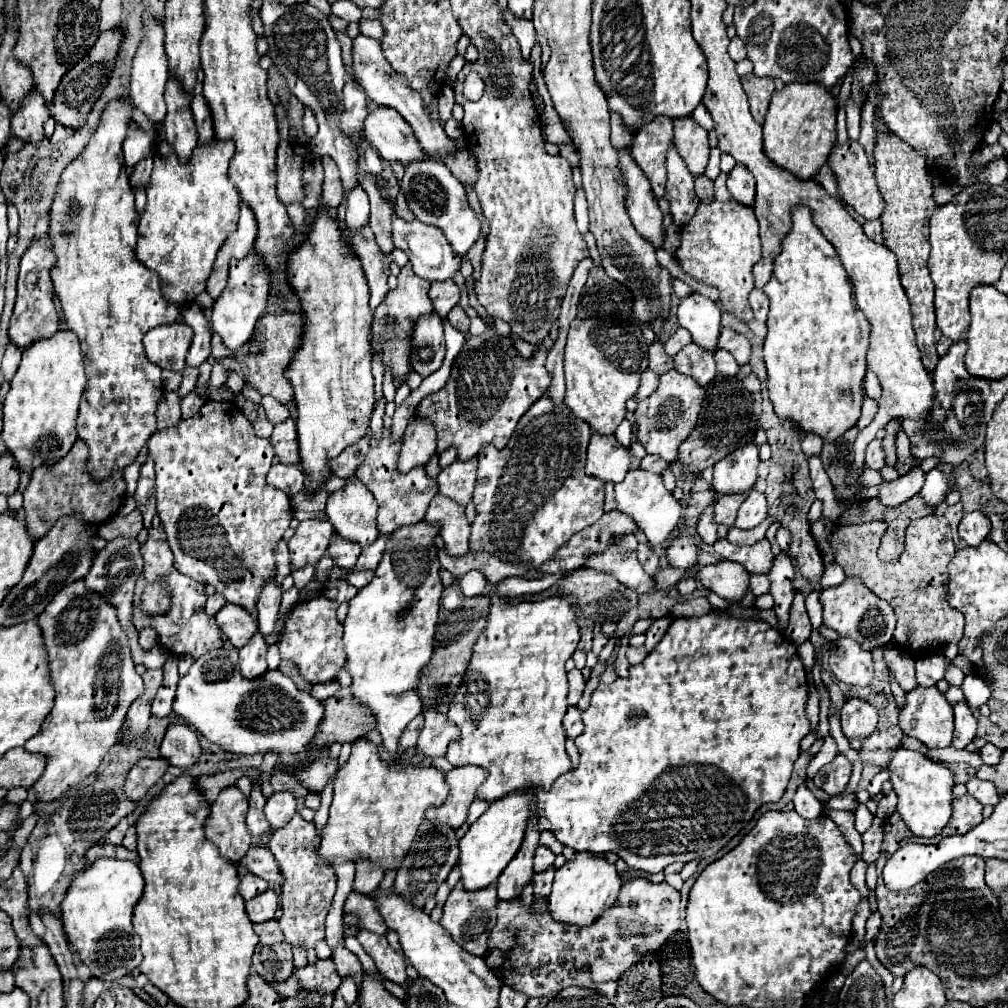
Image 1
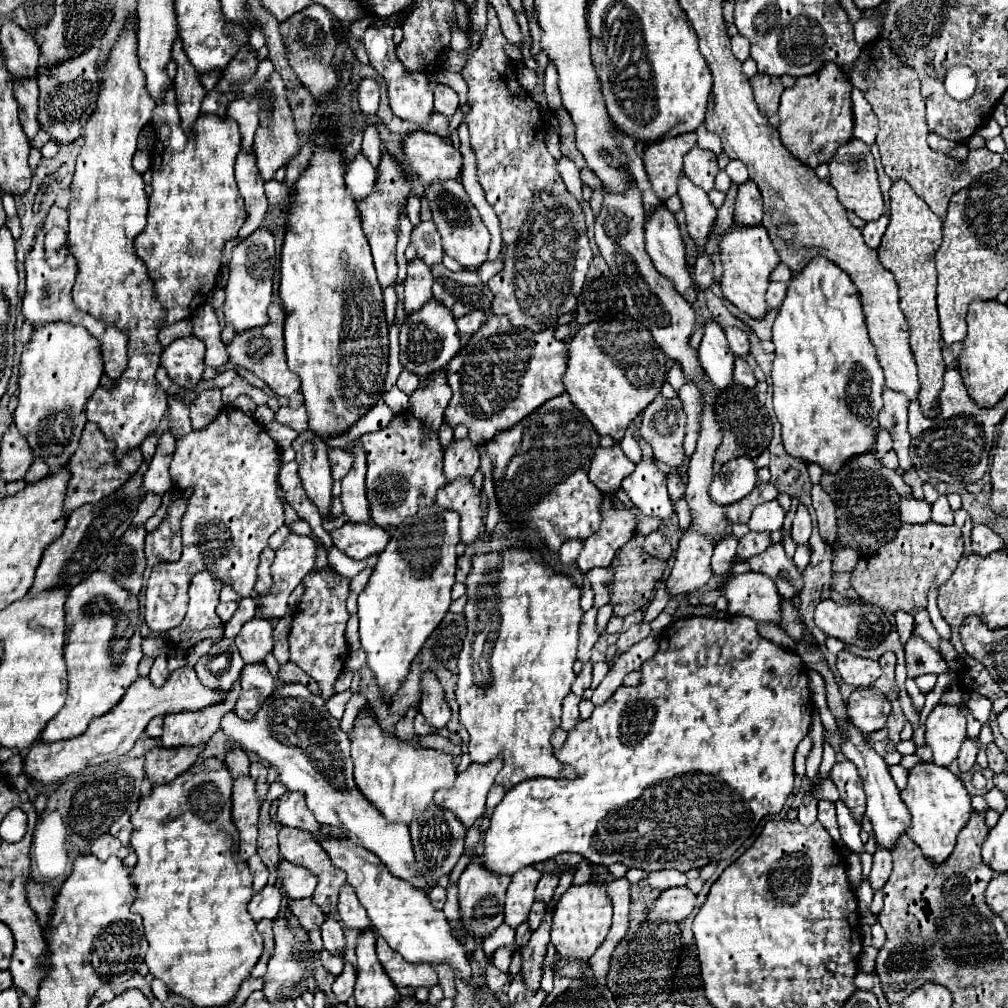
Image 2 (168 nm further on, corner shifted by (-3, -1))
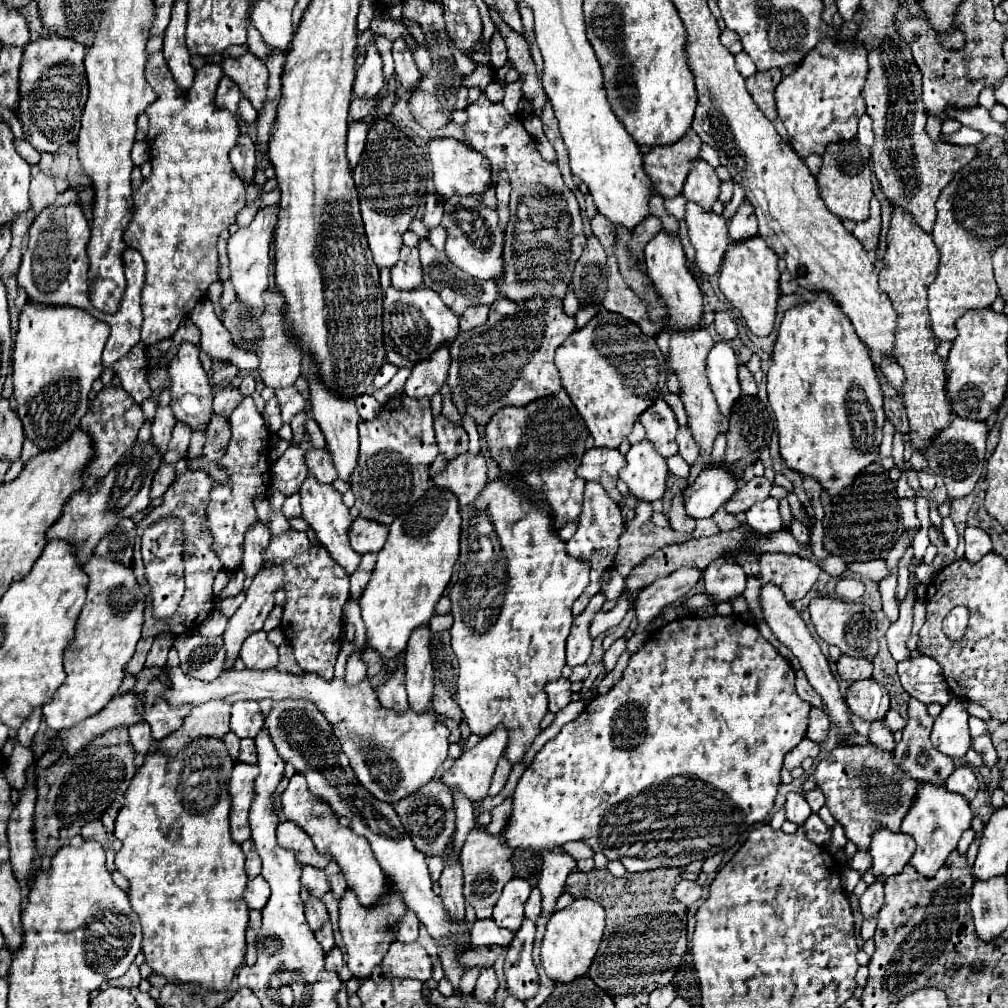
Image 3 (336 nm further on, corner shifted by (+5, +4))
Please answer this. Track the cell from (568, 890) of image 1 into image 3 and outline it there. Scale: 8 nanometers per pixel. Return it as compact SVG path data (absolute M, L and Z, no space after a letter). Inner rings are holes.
M575 900L571 906L555 912L547 924L547 932L541 944L541 966L553 982L571 984L573 980L587 976L593 956L605 932L605 910L593 900Z

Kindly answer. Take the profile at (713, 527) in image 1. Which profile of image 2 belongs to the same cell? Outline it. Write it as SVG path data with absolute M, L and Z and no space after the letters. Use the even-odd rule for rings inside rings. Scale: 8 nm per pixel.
M727 535L721 541L717 541L715 551L713 551L713 559L711 559L713 571L717 575L725 575L731 571L735 549L737 549L737 537L735 535Z

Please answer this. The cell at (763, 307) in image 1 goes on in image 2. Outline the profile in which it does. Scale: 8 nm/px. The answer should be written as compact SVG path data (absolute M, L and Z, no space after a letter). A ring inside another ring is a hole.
M771 283L767 293L765 293L765 301L767 301L767 309L773 311L781 305L783 297L785 297L785 289L787 289L787 283Z

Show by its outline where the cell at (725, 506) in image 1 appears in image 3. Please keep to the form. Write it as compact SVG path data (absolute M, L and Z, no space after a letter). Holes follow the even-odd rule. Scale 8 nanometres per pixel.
M753 478L737 488L737 492L725 504L725 510L729 514L747 512L755 502L769 498L769 490L771 490L771 482L767 478Z

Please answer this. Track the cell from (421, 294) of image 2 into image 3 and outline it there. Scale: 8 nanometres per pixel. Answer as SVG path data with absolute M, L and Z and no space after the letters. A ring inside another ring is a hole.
M401 248L401 258L399 262L391 268L391 284L395 288L415 288L421 286L423 282L423 272L421 272L421 264L419 264L419 252L417 248Z

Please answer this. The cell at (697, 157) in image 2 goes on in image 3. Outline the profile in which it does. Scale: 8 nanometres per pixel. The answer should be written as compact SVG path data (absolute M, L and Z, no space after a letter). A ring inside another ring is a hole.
M697 160L697 164L693 164L689 180L685 180L683 196L699 204L705 212L711 212L713 204L719 198L719 186L721 180L717 178L717 172L705 160Z

